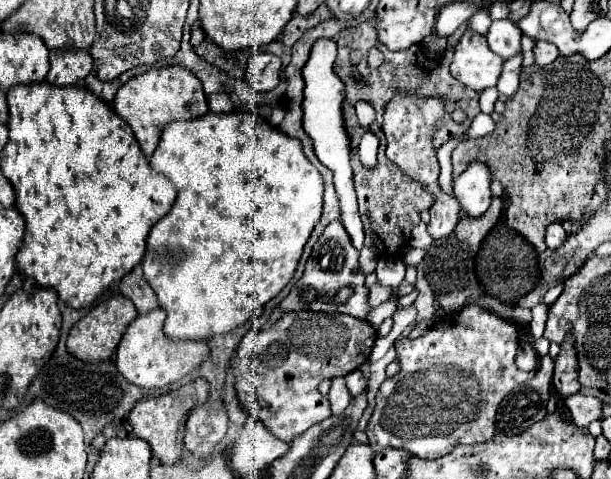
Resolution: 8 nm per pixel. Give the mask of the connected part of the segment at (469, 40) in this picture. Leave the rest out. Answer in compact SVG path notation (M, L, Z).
M465 33L455 49L455 57L451 63L451 75L461 81L465 87L481 93L487 87L495 87L499 77L501 77L501 69L503 69L503 59L499 55L495 55L489 45L487 39L483 35L475 35L475 33Z

